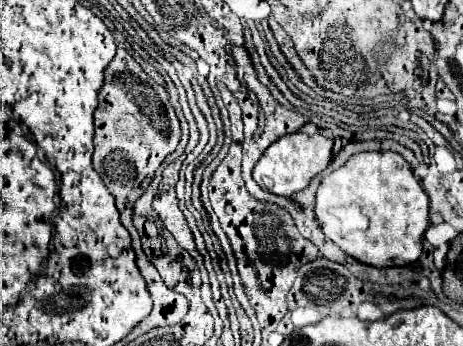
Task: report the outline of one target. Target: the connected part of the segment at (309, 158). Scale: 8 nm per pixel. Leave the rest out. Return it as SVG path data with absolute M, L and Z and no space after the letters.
M295 131L291 135L281 137L279 141L275 141L255 163L253 169L253 179L259 183L259 187L263 187L265 191L273 193L273 195L283 195L283 197L291 197L293 193L305 189L309 185L309 181L321 173L333 159L333 141L327 139L321 133L315 135L307 135L303 131Z

